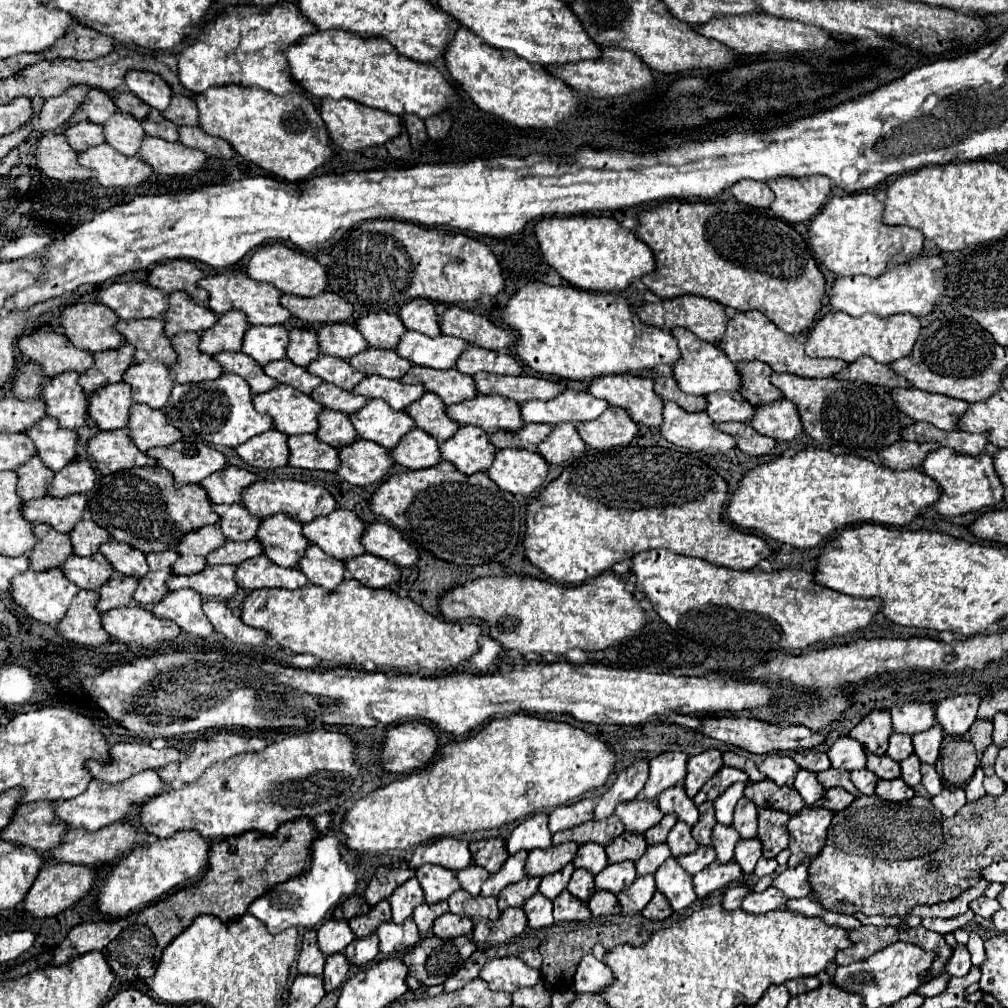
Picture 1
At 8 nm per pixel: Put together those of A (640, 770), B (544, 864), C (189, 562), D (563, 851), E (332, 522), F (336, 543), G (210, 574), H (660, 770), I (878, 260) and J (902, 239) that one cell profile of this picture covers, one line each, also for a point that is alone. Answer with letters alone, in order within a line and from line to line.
A
B D
C
E F
G
H
I J

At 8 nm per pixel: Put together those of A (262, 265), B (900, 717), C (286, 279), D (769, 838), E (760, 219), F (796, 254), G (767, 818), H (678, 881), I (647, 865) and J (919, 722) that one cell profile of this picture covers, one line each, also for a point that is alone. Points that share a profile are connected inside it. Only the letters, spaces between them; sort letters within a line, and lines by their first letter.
A C
B J
D G
E F
H
I

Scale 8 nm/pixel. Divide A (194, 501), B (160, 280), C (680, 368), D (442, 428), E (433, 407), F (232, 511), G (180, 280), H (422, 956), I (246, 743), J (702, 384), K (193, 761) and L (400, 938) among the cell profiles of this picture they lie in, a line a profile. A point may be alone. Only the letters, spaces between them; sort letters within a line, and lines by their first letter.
A
B G
C J
D E
F
H
I K
L

